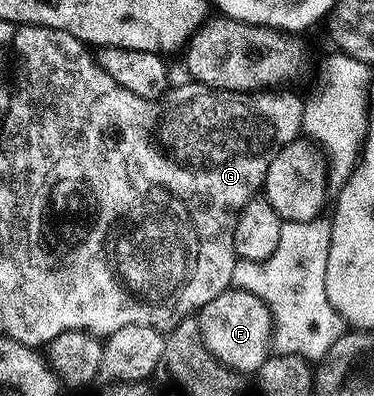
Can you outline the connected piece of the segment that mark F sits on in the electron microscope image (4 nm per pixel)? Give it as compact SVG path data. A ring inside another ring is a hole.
M237 287L225 289L200 310L198 320L208 351L230 370L237 370L242 375L254 375L272 356L274 316L269 305L248 291Z

